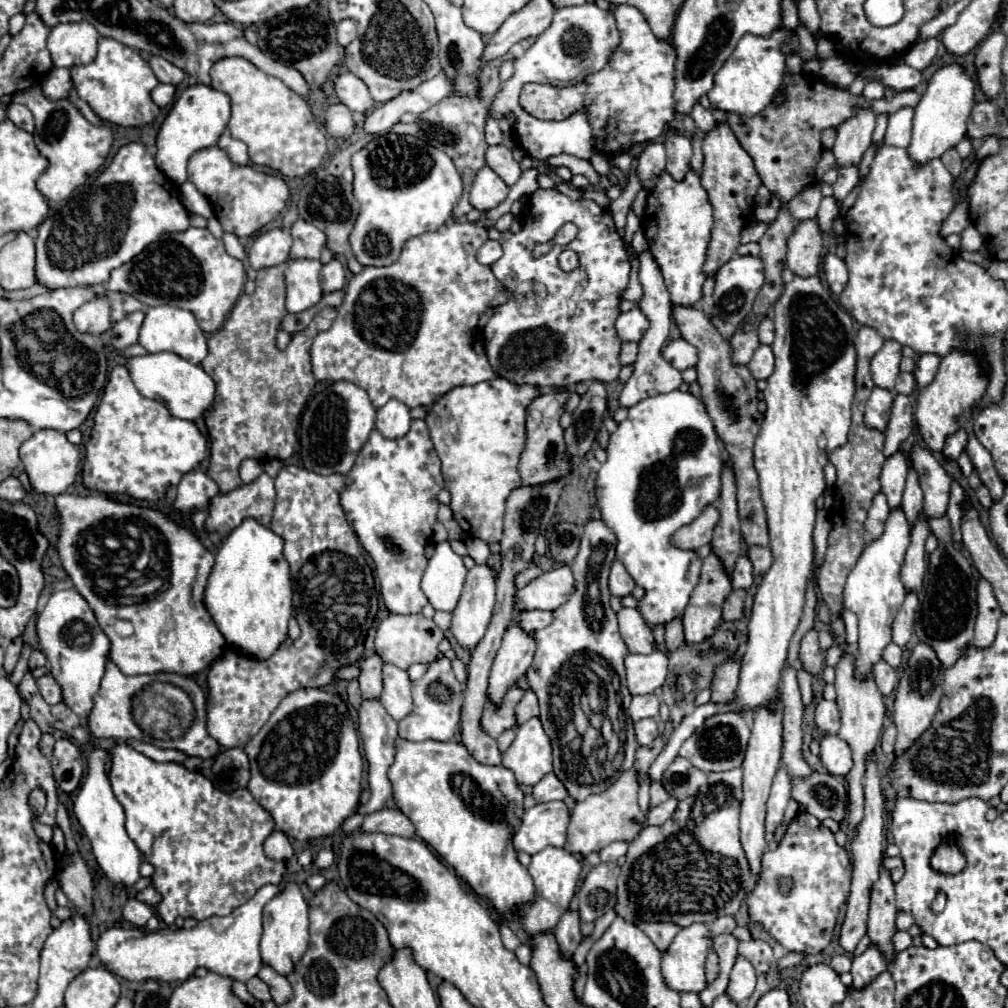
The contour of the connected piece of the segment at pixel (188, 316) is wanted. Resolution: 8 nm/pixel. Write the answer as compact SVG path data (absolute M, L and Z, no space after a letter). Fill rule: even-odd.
M156 306L156 308L148 308L144 324L140 328L140 340L138 340L148 352L156 354L156 352L172 352L178 354L180 358L192 362L192 364L200 364L206 354L206 336L200 330L194 314L190 310L182 310L176 306Z

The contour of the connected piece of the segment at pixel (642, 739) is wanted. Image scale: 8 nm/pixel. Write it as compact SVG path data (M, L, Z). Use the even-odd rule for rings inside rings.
M652 718L634 722L634 730L636 730L636 740L640 746L648 746L658 736L658 724Z

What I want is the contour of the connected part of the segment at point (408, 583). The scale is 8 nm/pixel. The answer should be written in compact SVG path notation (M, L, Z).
M412 420L410 432L396 440L384 438L378 430L374 430L368 442L362 446L356 464L348 472L346 488L340 494L340 504L346 512L350 526L354 528L360 544L376 564L382 598L392 614L416 614L428 604L428 598L420 590L420 578L428 564L424 548L432 536L432 526L436 522L436 512L440 506L438 492L444 488L440 466L440 458L432 446L430 432L424 420Z

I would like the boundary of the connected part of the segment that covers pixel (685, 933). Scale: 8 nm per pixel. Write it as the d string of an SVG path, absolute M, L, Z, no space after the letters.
M706 924L682 928L662 956L664 982L678 992L702 992L706 986L704 962L712 950L712 936Z

